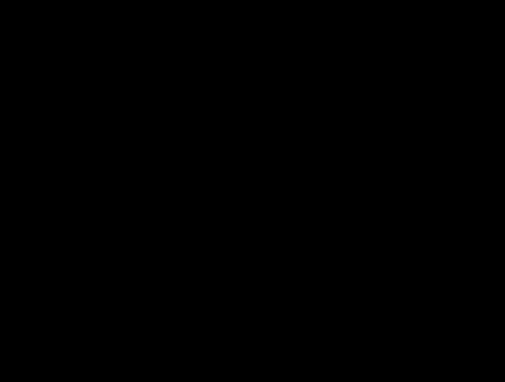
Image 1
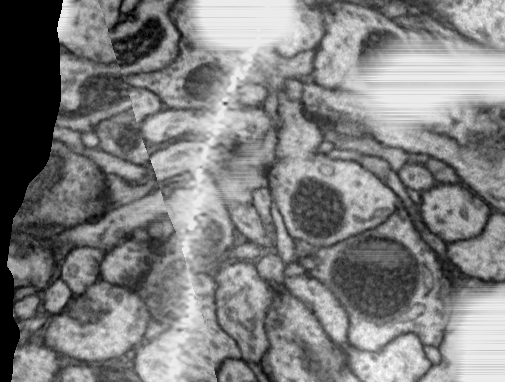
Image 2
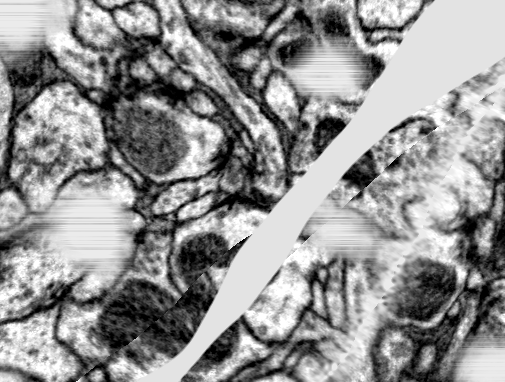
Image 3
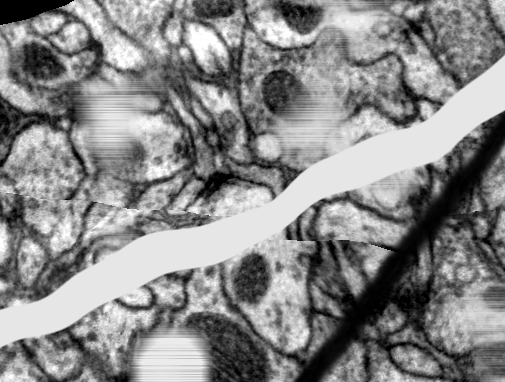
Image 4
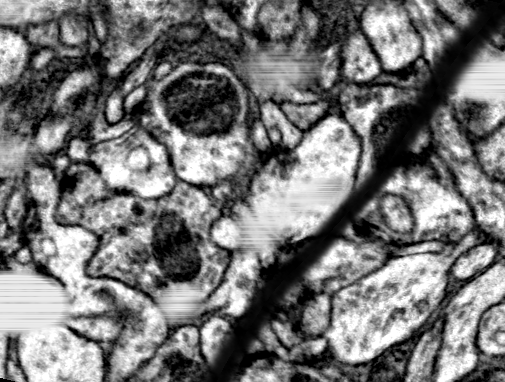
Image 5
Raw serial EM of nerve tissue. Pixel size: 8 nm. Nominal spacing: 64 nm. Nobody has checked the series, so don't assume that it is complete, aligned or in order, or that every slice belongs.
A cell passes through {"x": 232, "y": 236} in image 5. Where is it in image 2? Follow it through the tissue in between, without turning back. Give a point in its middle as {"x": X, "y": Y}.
{"x": 255, "y": 94}

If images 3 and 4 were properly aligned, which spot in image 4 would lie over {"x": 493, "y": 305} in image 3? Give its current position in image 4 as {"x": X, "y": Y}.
{"x": 446, "y": 247}

